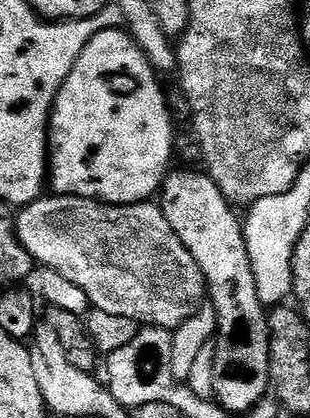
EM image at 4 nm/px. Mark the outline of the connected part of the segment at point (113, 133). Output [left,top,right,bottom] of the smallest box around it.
[47,28,175,206]

